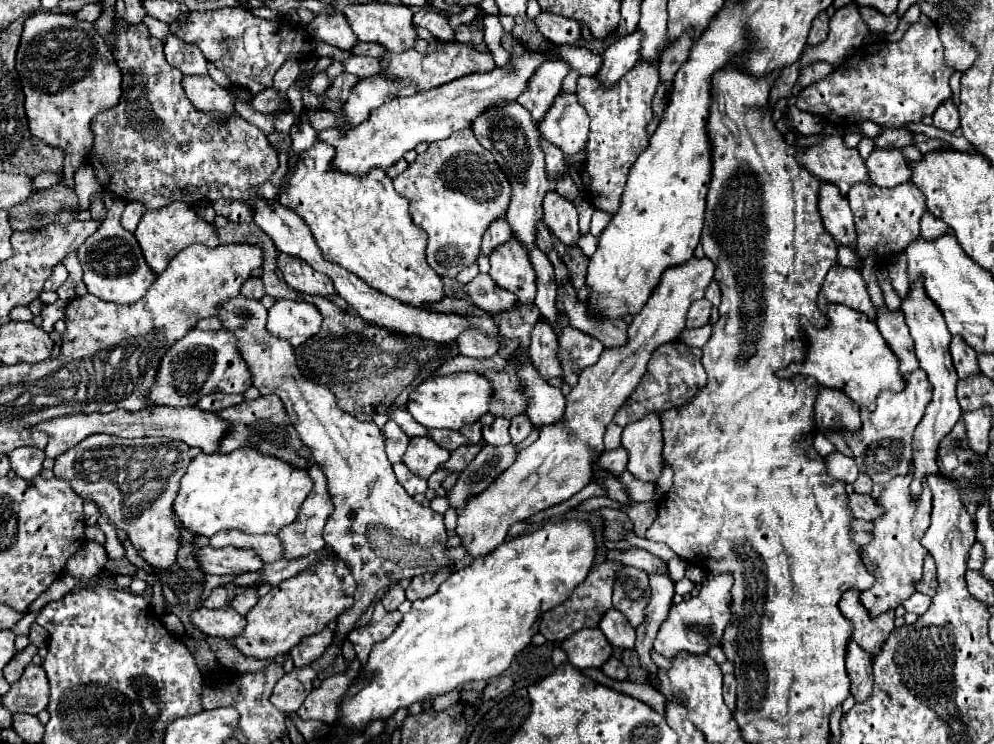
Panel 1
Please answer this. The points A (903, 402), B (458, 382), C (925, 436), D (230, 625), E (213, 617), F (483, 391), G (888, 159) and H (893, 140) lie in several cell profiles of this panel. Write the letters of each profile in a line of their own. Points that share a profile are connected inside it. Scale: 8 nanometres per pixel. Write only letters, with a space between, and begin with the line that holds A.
A
B F
C
D E
G
H

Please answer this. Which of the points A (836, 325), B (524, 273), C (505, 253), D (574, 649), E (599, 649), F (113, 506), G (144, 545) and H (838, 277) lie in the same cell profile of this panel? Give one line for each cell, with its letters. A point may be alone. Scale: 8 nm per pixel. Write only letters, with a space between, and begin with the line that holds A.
A
B C
D E
F G
H

